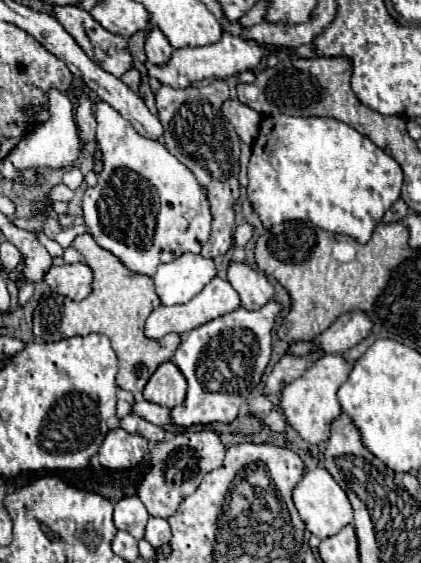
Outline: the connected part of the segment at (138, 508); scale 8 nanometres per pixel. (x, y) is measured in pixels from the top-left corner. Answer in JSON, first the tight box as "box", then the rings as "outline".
{"box":[114,496,148,540],"outline":[[[138,496],[122,498],[114,506],[114,524],[118,530],[130,532],[136,540],[144,538],[144,526],[148,520],[148,510]]]}

